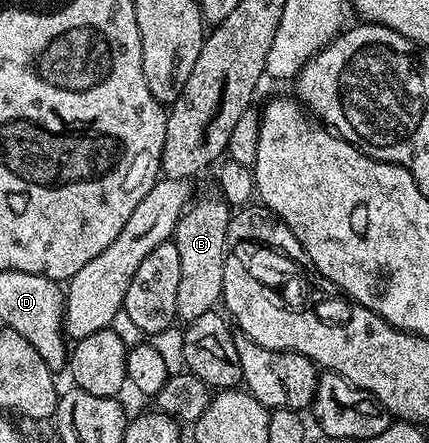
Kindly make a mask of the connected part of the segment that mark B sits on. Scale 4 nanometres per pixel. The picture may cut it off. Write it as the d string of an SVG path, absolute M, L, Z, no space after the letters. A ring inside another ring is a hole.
M196 197L175 226L173 241L177 256L181 259L181 280L177 284L177 318L183 324L197 320L197 316L205 316L205 312L216 309L223 296L227 233L233 210L222 197L214 197Z

